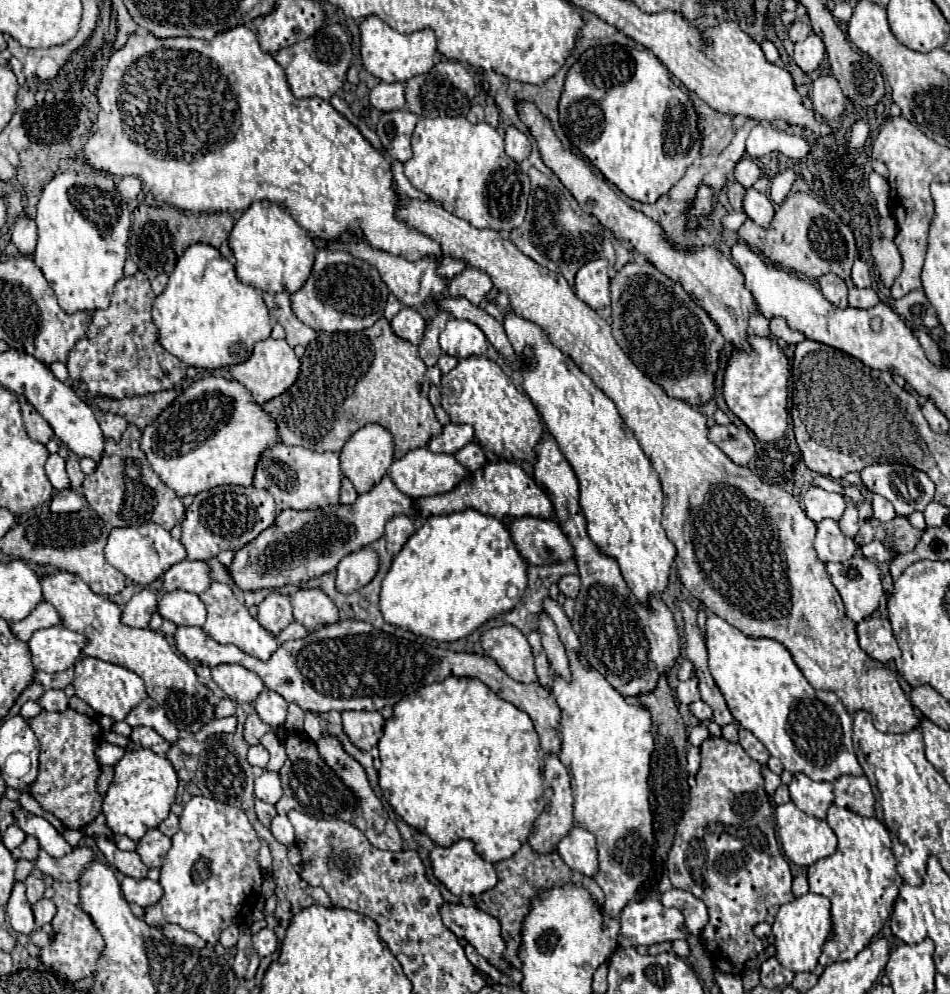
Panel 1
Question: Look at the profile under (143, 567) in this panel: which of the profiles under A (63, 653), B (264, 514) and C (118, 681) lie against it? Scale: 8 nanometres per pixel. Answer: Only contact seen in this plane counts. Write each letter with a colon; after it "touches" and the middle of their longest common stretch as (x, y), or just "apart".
A: apart
B: touches (184, 547)
C: apart

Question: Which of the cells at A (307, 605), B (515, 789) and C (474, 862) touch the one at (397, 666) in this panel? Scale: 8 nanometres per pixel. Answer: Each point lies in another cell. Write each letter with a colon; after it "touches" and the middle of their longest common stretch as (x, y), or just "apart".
A: touches (323, 625)
B: touches (491, 690)
C: apart

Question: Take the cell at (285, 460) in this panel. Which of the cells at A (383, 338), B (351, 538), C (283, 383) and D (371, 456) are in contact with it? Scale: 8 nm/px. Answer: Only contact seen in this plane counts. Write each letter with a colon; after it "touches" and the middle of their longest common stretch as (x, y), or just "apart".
A: touches (309, 448)
B: touches (309, 510)
C: apart
D: touches (339, 465)

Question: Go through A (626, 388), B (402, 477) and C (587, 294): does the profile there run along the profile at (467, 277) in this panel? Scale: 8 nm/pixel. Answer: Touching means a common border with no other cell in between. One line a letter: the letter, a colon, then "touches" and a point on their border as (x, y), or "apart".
A: touches (485, 272)
B: apart
C: apart

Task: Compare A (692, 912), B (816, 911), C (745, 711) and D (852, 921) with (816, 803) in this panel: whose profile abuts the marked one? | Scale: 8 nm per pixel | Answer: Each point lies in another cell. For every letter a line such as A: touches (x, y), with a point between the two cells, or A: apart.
A: apart
B: apart
C: touches (812, 778)
D: touches (827, 811)

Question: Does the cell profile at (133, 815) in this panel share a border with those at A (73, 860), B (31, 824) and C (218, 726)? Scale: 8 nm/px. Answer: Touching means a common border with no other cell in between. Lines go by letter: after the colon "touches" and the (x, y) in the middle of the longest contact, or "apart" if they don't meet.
A: apart
B: apart
C: apart

